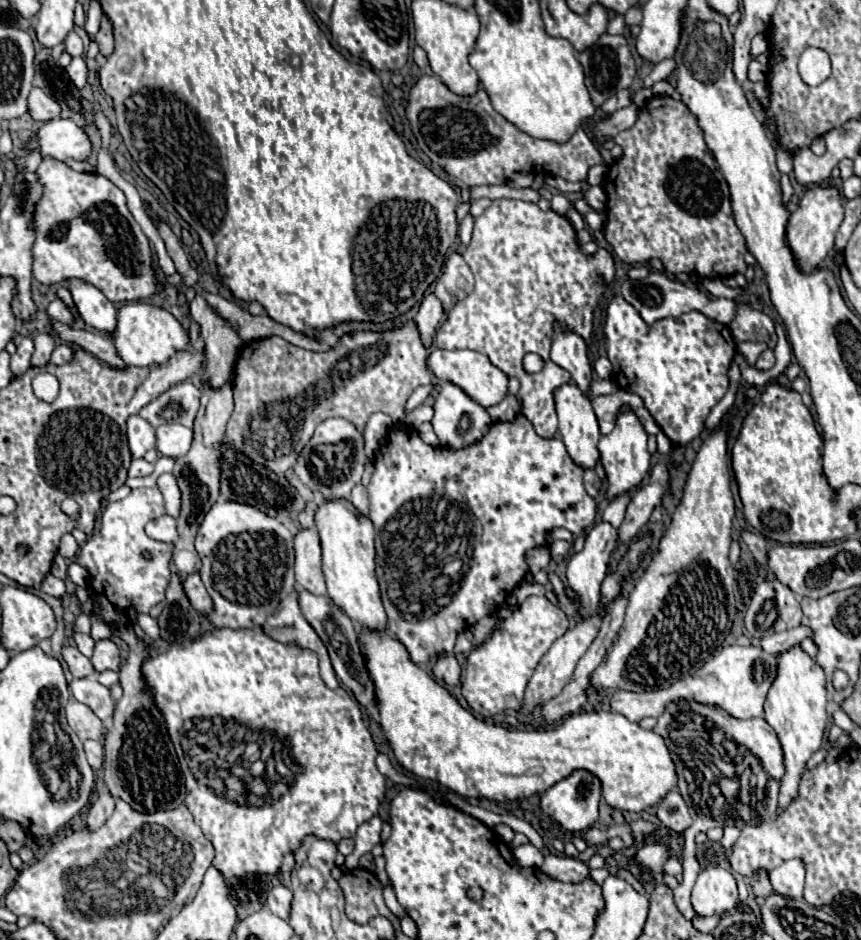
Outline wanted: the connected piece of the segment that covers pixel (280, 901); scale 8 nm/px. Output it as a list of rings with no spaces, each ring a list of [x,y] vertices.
[[[278,885],[268,895],[268,909],[282,919],[290,917],[290,903],[292,903],[292,891],[288,887]]]

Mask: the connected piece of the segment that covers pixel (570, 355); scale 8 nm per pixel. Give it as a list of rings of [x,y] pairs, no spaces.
[[[556,327],[554,341],[552,341],[552,353],[550,359],[568,369],[576,385],[586,393],[592,383],[592,367],[588,361],[586,345],[576,333],[564,333],[560,327]]]

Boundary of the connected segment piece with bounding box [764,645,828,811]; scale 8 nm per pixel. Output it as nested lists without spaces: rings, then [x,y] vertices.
[[[794,645],[788,651],[778,653],[776,659],[778,659],[778,675],[764,701],[764,711],[766,711],[764,719],[776,731],[784,751],[786,775],[780,787],[780,811],[784,811],[784,807],[788,807],[788,803],[796,797],[800,775],[804,773],[806,761],[814,751],[820,749],[826,727],[828,697],[826,697],[824,669],[800,645]]]

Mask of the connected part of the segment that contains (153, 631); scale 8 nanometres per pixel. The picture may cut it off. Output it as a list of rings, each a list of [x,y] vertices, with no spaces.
[[[140,613],[138,615],[138,619],[136,619],[136,623],[140,625],[140,629],[150,637],[150,639],[158,639],[160,637],[160,629],[158,629],[158,623],[156,623],[156,619],[152,619],[150,615],[146,615],[146,613]]]

